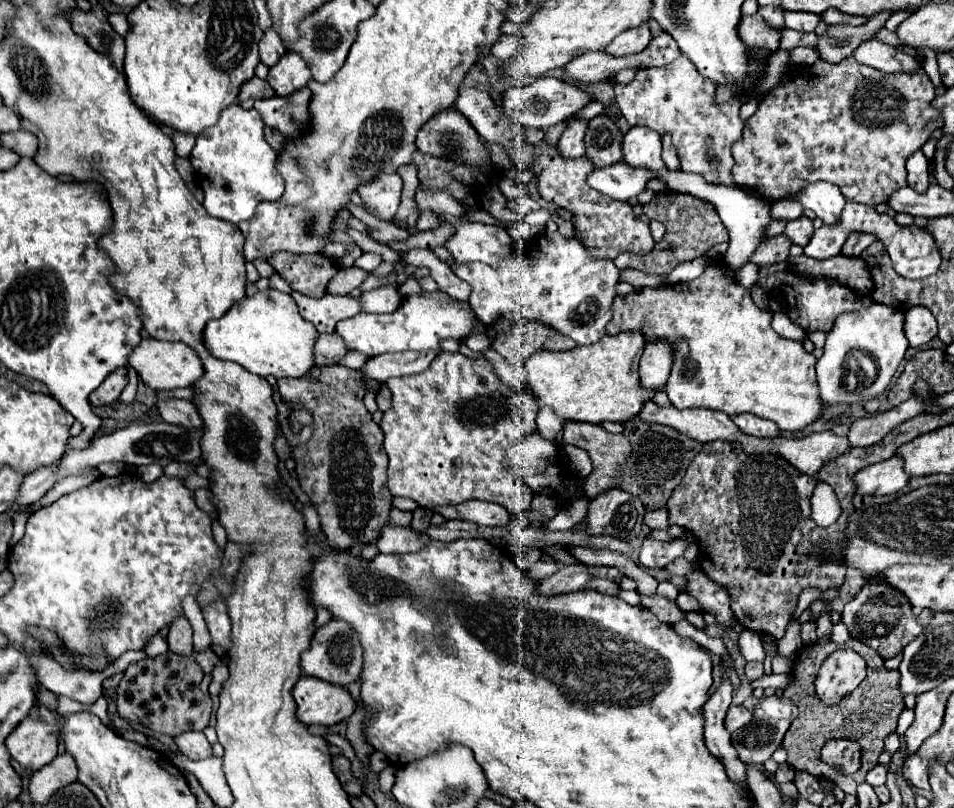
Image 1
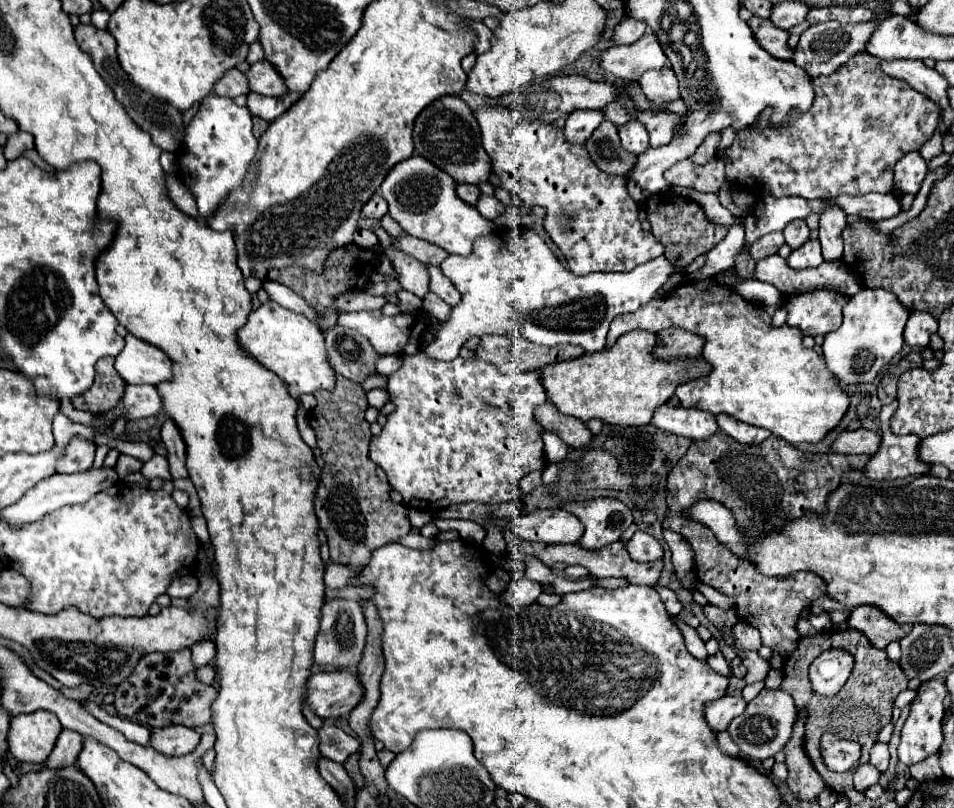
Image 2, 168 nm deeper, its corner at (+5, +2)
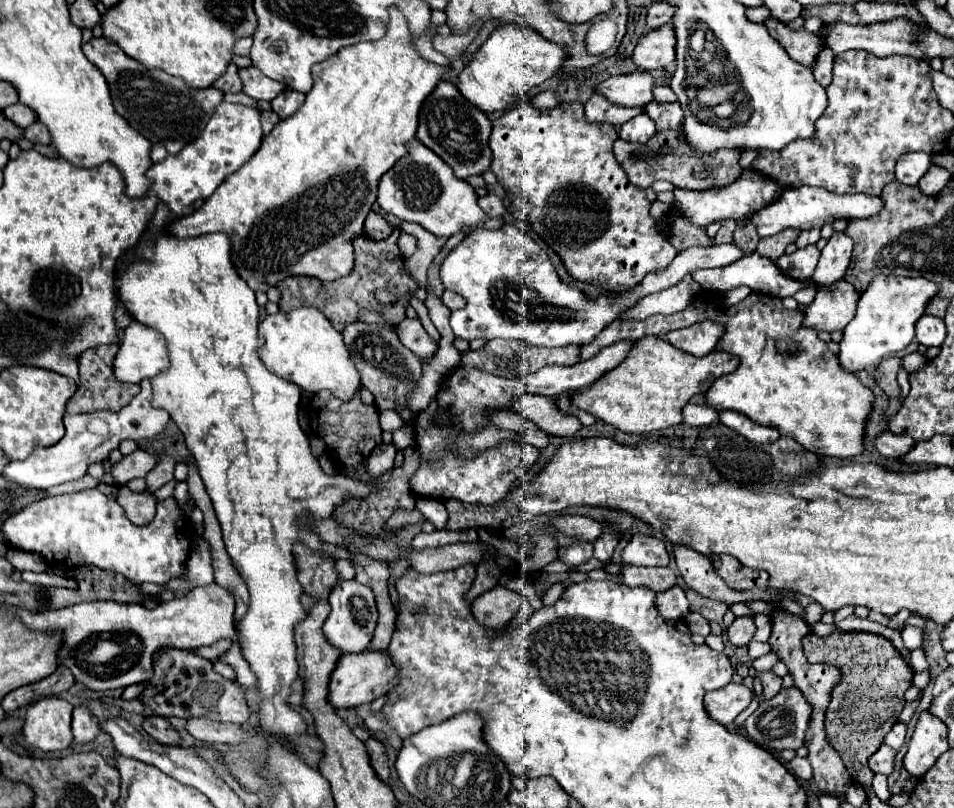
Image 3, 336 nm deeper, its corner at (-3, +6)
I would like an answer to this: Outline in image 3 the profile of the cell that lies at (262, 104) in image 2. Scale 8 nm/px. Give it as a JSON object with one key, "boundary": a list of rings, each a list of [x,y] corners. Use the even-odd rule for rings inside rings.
{"boundary":[[[286,88],[286,90],[282,90],[282,92],[272,100],[272,110],[274,110],[280,118],[288,118],[288,116],[292,116],[302,104],[304,104],[304,94]]]}

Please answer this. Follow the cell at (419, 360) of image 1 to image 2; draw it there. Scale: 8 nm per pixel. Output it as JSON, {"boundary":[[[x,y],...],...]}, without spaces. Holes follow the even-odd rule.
{"boundary":[[[534,230],[506,238],[500,234],[478,238],[470,256],[446,256],[440,268],[458,288],[462,300],[452,308],[450,320],[442,322],[434,342],[422,348],[428,358],[436,360],[454,360],[468,338],[484,334],[520,336],[544,346],[576,344],[586,352],[598,352],[606,346],[612,318],[648,304],[674,272],[672,264],[660,256],[636,266],[632,272],[576,276]]]}

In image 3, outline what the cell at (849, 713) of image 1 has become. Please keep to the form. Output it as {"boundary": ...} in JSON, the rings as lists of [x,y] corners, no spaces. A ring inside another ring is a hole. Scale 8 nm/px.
{"boundary":[[[834,630],[830,636],[808,634],[802,638],[808,662],[824,662],[838,666],[842,676],[832,690],[832,700],[826,710],[826,734],[830,746],[844,758],[846,770],[856,784],[868,788],[872,770],[868,758],[882,746],[898,714],[904,708],[904,692],[912,684],[912,668],[902,660],[890,640],[868,632]]]}

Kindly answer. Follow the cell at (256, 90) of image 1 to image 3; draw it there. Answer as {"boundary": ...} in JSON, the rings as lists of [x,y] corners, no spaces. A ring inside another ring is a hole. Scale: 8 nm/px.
{"boundary":[[[230,64],[228,70],[212,86],[218,88],[220,92],[240,92],[242,90],[242,82],[240,82],[240,76],[238,76],[236,64]]]}

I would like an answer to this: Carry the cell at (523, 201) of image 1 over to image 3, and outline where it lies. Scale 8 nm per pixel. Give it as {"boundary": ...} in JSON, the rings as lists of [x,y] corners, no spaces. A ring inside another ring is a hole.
{"boundary":[[[486,194],[484,198],[478,198],[478,206],[480,206],[490,218],[500,218],[500,216],[506,212],[502,200],[500,200],[498,196],[494,196],[494,194]]]}

